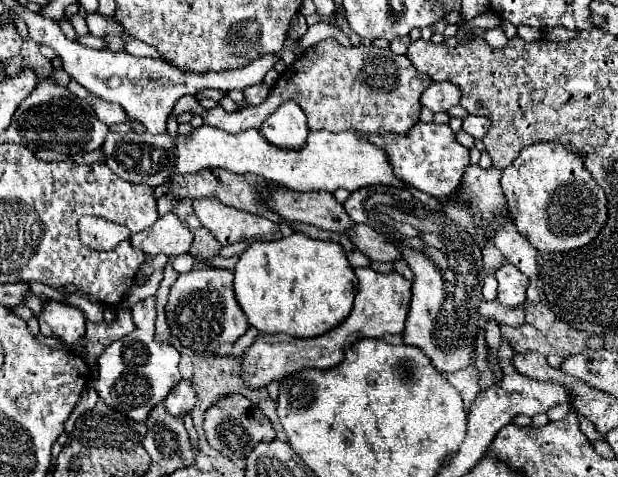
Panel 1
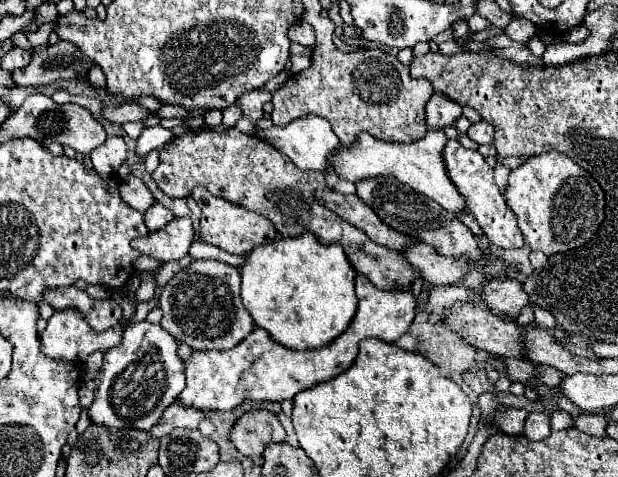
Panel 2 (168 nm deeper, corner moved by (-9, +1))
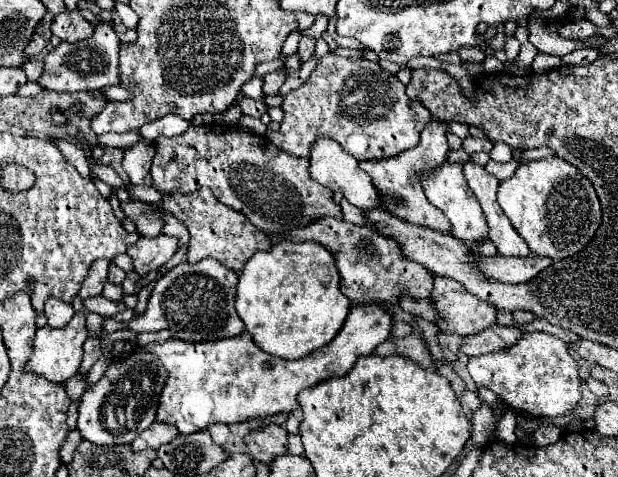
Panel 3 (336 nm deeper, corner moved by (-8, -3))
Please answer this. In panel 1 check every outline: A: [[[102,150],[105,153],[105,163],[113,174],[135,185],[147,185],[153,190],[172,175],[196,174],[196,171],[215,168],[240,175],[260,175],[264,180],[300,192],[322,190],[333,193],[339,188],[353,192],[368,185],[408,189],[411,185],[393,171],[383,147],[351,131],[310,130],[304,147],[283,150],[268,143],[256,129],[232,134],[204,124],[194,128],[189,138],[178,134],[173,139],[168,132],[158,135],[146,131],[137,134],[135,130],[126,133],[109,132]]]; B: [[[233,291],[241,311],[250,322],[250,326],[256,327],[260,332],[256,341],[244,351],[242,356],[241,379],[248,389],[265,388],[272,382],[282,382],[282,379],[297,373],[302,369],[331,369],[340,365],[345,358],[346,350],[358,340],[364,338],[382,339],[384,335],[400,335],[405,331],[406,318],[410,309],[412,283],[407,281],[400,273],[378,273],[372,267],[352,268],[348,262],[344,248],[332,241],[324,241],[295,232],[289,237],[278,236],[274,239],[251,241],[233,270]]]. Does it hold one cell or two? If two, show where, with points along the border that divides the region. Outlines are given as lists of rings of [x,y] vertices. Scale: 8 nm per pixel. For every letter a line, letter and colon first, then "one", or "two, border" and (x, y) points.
A: one
B: two, border (355, 268), (353, 305), (342, 322), (310, 338), (260, 333)

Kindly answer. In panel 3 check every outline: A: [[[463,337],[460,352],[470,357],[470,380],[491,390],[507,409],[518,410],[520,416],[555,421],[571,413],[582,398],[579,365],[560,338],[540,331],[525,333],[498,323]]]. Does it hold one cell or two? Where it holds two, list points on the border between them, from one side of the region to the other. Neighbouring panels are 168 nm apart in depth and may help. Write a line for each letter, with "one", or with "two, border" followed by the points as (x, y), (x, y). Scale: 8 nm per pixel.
A: two, border (524, 333), (511, 345), (470, 357)

